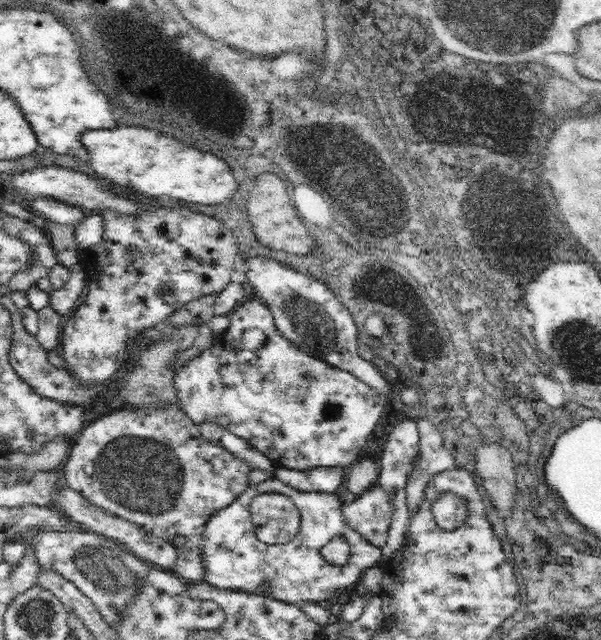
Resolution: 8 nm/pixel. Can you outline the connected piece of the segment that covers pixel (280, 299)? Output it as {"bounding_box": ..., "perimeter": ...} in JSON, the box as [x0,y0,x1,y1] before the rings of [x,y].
{"bounding_box":[245,257,389,395],"perimeter":[[[249,257],[245,264],[246,279],[252,285],[255,297],[260,298],[270,309],[276,331],[283,338],[311,357],[322,358],[328,365],[348,371],[358,381],[363,380],[381,394],[387,395],[389,381],[379,375],[373,363],[359,356],[356,346],[358,330],[355,329],[353,316],[329,287],[303,287],[303,273],[293,271],[275,259]]]}

